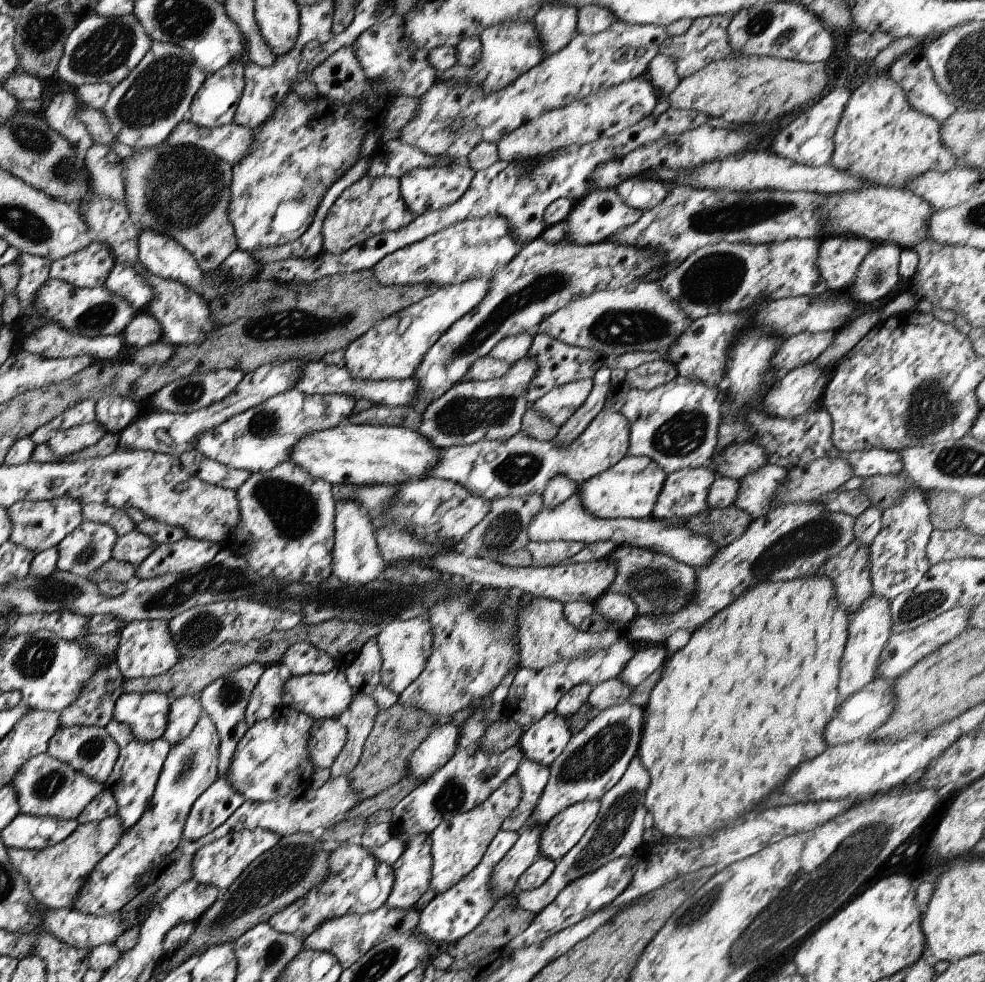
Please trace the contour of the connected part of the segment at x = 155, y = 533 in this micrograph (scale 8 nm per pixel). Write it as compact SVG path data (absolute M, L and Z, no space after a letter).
M127 508L125 511L134 521L135 528L149 536L156 544L163 545L169 542L176 542L187 536L185 530L163 522L148 518L141 510L135 508Z

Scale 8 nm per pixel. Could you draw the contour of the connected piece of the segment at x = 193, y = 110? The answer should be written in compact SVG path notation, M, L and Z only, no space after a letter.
M246 59L229 62L206 77L188 112L194 125L207 129L233 122L245 87L246 63Z

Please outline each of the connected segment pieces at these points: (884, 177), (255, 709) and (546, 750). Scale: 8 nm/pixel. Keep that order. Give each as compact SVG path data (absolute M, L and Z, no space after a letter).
M886 72L871 74L868 82L859 86L848 99L839 125L834 133L834 150L830 164L839 171L848 171L872 186L905 186L926 171L945 173L958 163L952 150L942 141L941 123L931 116L914 110L905 97L901 85L894 82Z
M274 663L265 667L246 705L245 715L248 727L274 714L281 704L282 689L286 679L288 673L282 664Z
M556 712L544 715L521 736L518 746L526 759L550 766L572 737L568 718Z

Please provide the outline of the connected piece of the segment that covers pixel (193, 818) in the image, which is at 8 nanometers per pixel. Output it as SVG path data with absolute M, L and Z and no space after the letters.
M220 777L192 805L183 828L182 838L195 841L212 832L230 818L244 801L245 798L234 790L231 781Z

